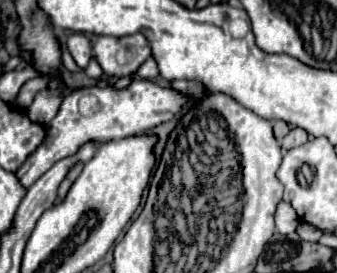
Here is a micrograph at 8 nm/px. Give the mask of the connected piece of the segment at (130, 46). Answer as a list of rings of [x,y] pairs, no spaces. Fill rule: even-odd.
[[[136,33],[128,37],[96,37],[94,59],[112,79],[134,75],[136,69],[150,57],[146,37]]]

